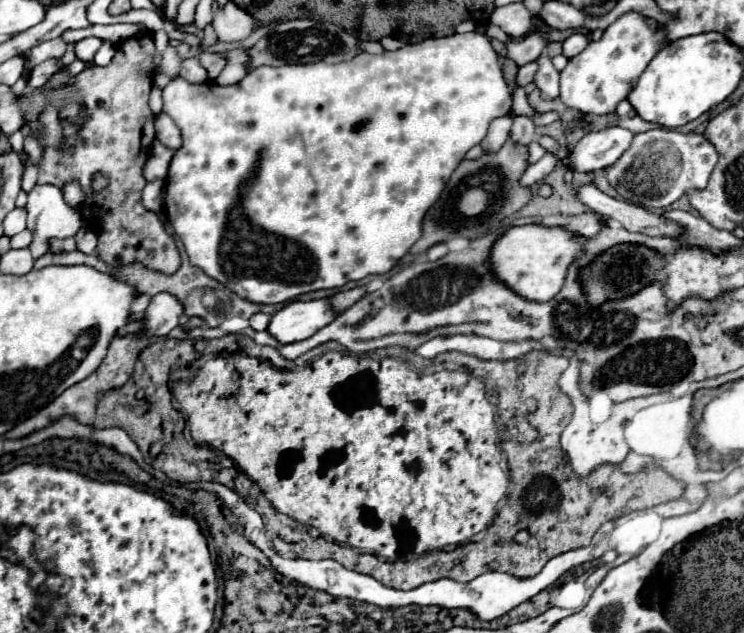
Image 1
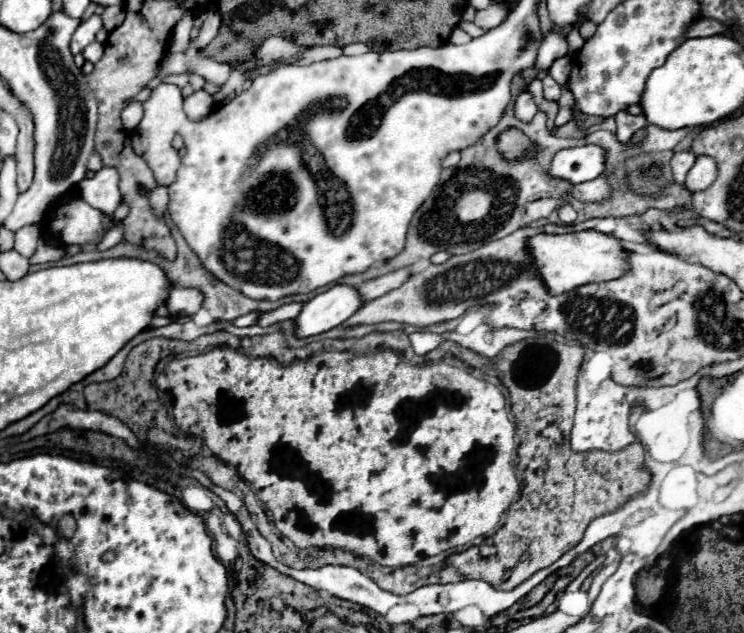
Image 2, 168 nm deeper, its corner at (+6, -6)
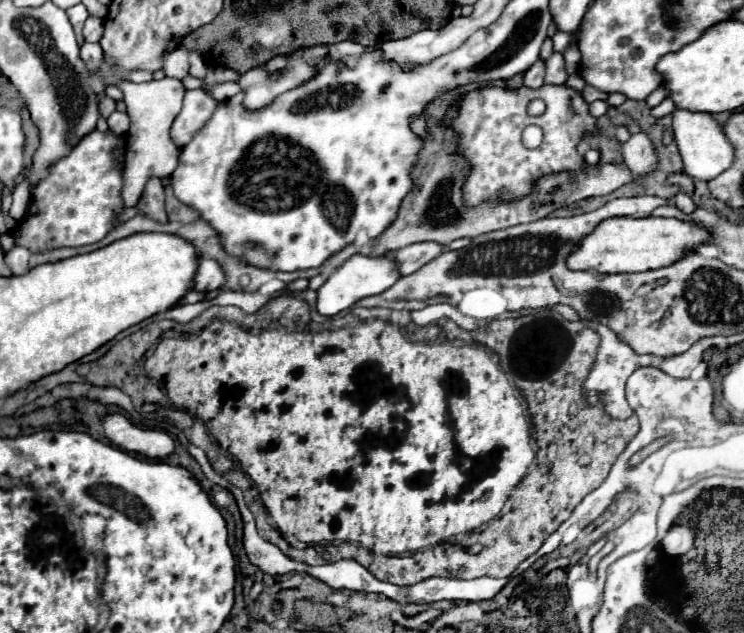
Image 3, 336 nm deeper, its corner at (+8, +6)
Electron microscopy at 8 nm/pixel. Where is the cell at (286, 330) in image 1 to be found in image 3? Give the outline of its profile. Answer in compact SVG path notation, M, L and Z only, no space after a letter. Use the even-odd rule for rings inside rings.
M353 256L349 258L339 270L335 270L329 280L317 290L317 312L321 316L337 316L339 312L347 310L353 306L357 300L381 294L389 286L393 286L399 280L397 266L391 256L379 256L379 258L369 258L369 256Z

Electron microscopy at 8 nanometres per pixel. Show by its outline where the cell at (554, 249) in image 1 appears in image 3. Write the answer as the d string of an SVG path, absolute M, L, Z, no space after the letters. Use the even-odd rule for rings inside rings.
M607 218L579 240L577 250L567 256L571 270L597 270L601 274L647 272L669 266L699 244L709 242L707 230L675 218Z

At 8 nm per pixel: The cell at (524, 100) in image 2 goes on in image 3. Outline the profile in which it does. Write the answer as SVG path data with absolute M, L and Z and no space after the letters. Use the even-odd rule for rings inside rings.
M537 60L537 62L525 72L523 86L525 86L525 88L541 88L541 86L543 86L543 76L545 76L543 60Z

